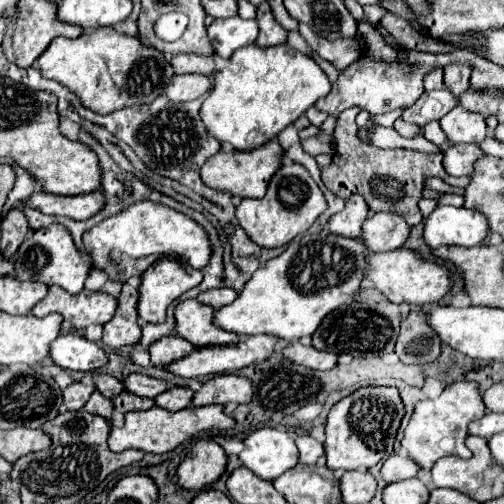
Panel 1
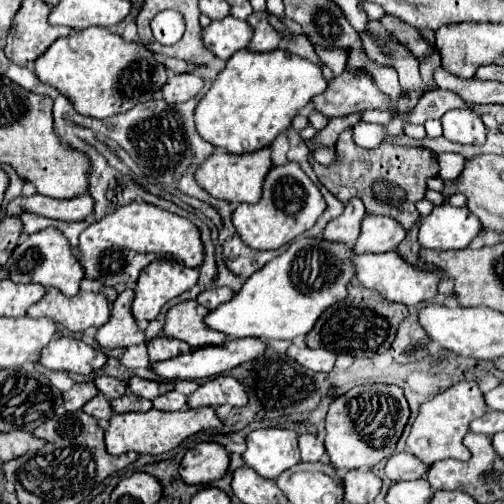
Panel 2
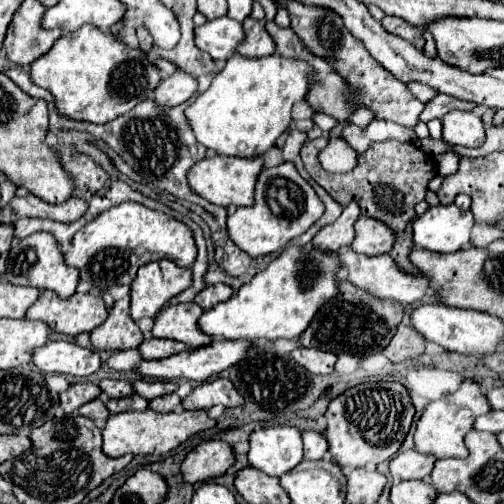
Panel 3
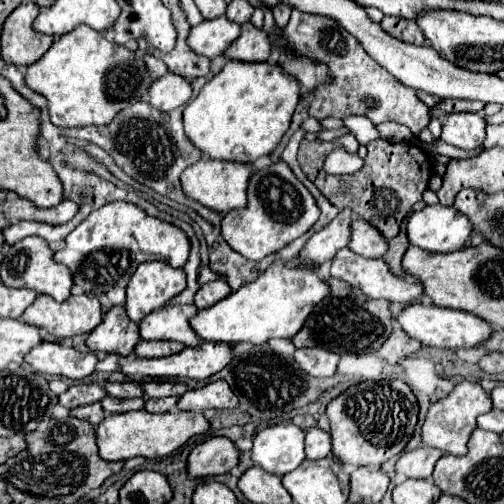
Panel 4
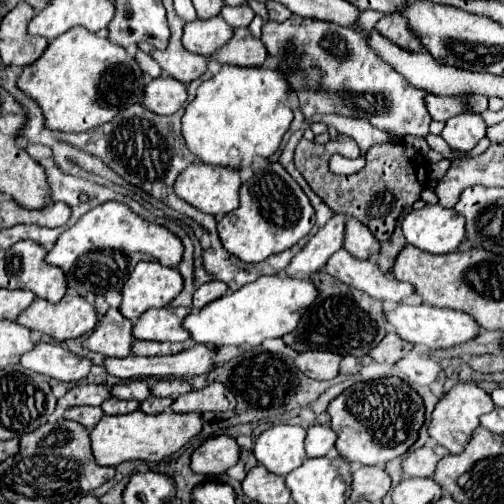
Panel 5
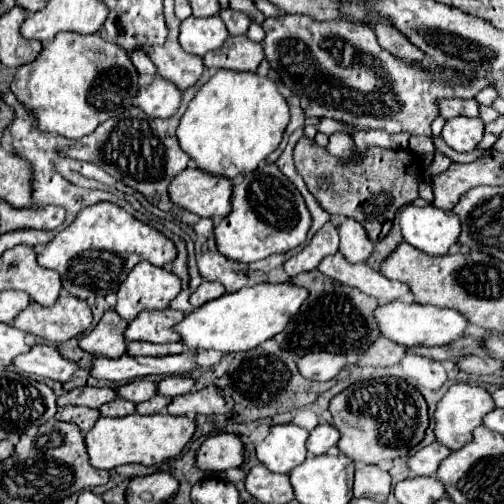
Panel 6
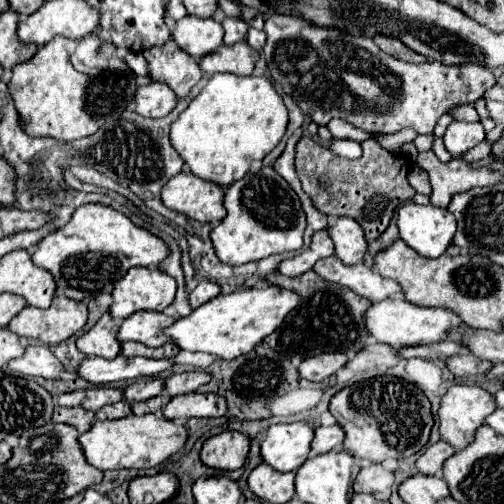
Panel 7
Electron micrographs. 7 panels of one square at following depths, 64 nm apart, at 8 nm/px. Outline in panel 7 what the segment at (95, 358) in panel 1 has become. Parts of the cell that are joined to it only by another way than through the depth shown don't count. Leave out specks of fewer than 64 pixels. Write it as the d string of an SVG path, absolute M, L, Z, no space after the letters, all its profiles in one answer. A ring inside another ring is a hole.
M46 344L28 346L20 358L8 362L8 370L20 376L42 376L42 378L56 378L60 372L64 372L62 364Z

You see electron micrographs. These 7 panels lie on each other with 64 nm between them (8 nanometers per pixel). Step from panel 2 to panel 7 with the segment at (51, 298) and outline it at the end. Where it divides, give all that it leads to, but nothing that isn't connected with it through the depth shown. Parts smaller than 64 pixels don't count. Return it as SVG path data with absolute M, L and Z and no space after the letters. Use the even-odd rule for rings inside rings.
M56 294L52 306L46 310L26 306L8 324L8 330L18 336L38 338L44 344L60 344L74 336L88 320L88 308L84 302Z

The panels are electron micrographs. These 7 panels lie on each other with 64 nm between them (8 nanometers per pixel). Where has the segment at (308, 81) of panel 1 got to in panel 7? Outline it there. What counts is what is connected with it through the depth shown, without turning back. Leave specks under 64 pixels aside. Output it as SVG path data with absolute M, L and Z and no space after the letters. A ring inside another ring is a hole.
M216 74L208 80L204 90L188 104L188 108L172 124L170 144L180 154L180 158L190 166L190 172L194 176L214 182L218 186L230 186L250 170L252 160L262 160L268 152L276 148L276 144L286 132L286 124L288 124L286 106L268 78Z

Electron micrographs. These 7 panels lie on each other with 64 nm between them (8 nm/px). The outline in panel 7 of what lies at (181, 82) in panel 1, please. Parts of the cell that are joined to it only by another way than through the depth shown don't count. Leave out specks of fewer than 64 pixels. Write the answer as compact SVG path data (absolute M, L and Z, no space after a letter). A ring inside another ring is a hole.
M150 82L140 86L134 94L136 112L146 118L162 118L172 112L176 106L176 94L168 88L168 84Z

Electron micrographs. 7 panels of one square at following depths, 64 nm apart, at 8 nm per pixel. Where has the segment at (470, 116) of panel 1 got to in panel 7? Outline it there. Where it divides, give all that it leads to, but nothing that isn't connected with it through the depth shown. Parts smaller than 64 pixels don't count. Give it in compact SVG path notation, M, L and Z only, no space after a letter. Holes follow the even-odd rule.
M456 120L446 130L444 146L452 154L452 158L458 158L458 156L466 154L470 148L474 148L476 144L480 144L484 138L486 138L486 134L484 134L484 128L480 122L468 124L468 122Z

